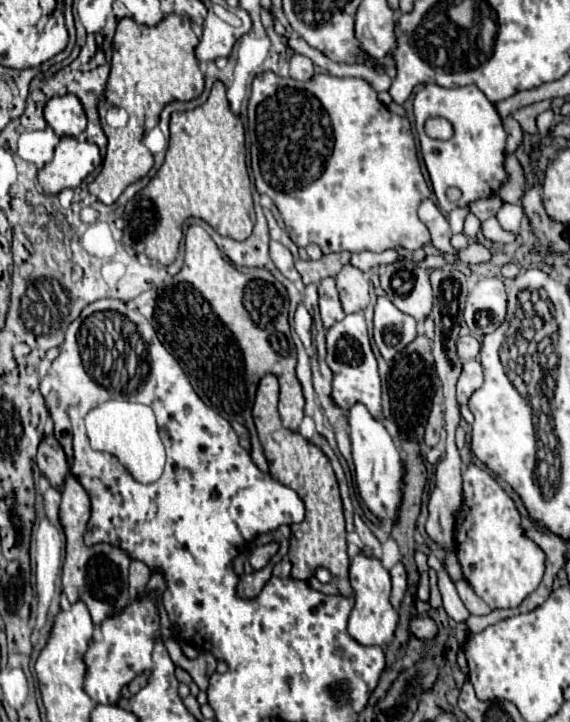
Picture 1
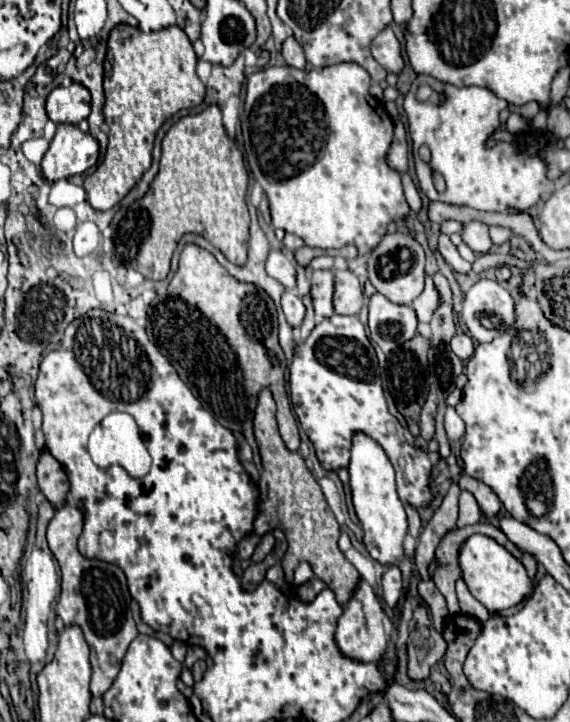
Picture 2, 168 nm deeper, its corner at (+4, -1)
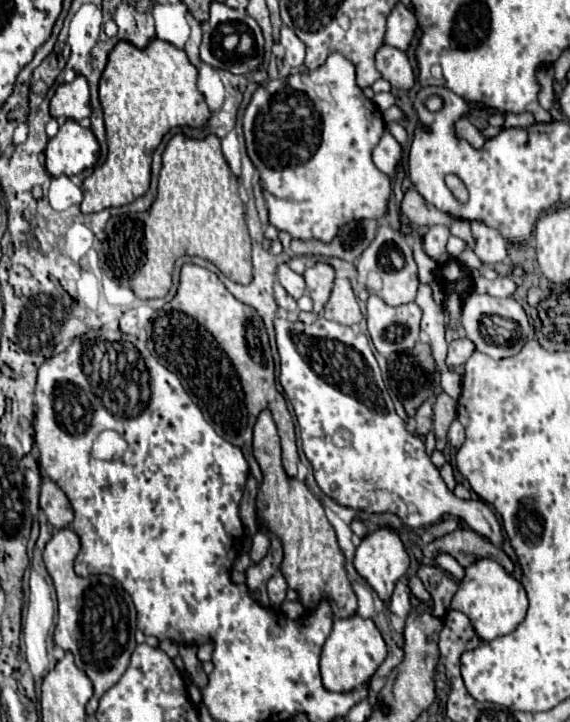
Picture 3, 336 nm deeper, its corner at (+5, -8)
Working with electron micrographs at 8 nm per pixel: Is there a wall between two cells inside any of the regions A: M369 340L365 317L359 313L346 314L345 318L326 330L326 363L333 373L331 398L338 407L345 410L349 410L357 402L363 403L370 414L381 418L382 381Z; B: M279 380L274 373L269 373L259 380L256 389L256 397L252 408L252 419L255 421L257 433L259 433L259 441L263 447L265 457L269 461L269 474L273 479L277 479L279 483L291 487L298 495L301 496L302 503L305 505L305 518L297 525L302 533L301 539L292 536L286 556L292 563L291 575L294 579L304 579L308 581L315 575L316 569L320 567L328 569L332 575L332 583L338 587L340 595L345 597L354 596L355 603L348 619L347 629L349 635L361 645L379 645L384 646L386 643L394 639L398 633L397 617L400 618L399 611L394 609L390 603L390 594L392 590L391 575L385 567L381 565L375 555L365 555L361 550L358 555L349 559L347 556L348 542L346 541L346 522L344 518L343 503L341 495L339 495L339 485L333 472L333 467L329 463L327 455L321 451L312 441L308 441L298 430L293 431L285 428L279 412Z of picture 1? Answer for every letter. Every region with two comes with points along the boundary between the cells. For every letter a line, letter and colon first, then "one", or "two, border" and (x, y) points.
A: one
B: two, border (350, 560), (348, 577), (354, 595)

